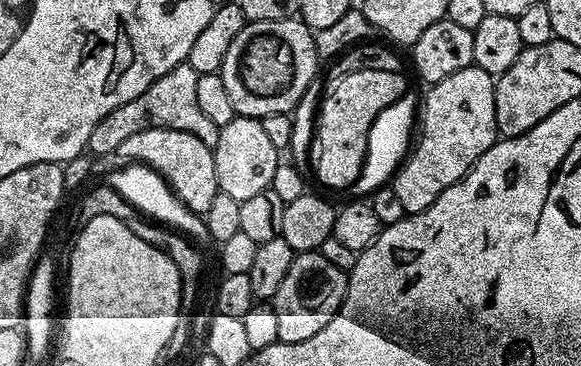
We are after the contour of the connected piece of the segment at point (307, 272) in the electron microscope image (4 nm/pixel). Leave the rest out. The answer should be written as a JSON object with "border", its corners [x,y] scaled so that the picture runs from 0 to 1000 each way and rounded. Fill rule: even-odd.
{"border":[[[552,689],[509,694],[501,730],[494,730],[487,773],[480,773],[480,795],[466,814],[473,874],[480,883],[478,934],[485,943],[522,937],[522,926],[535,926],[535,915],[556,904],[594,822],[599,781],[596,738],[577,730]]]}

